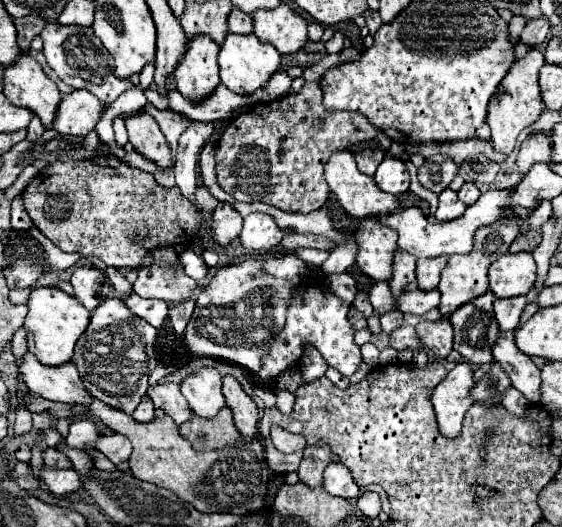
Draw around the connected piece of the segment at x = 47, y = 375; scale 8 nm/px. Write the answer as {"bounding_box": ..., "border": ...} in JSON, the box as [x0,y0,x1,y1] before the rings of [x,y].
{"bounding_box":[19,352,93,406],"border":[[[27,352],[27,356],[19,364],[19,372],[23,374],[25,384],[33,398],[45,398],[51,402],[67,402],[67,404],[83,404],[89,406],[93,396],[85,390],[83,380],[73,366],[73,362],[61,366],[43,366]]]}

